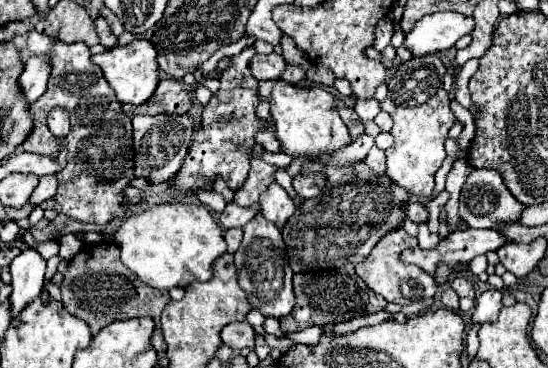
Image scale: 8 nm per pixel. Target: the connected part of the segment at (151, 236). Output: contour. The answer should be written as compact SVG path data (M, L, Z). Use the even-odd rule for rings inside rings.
M158 204L146 212L130 216L114 234L114 242L120 246L122 264L144 284L160 290L186 290L192 282L210 280L214 260L226 254L222 228L202 204Z

